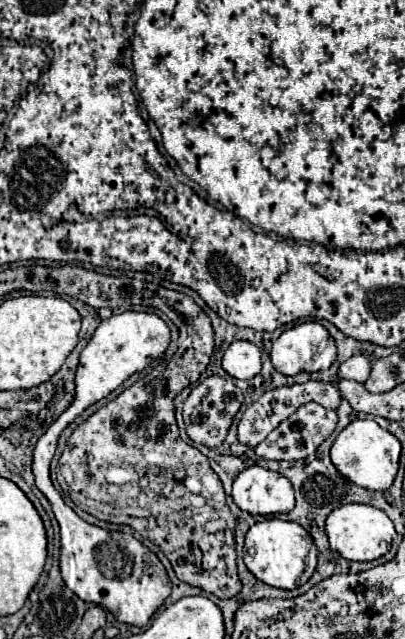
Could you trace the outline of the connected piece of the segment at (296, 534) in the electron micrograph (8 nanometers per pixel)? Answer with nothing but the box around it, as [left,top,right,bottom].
[244,519,318,589]

